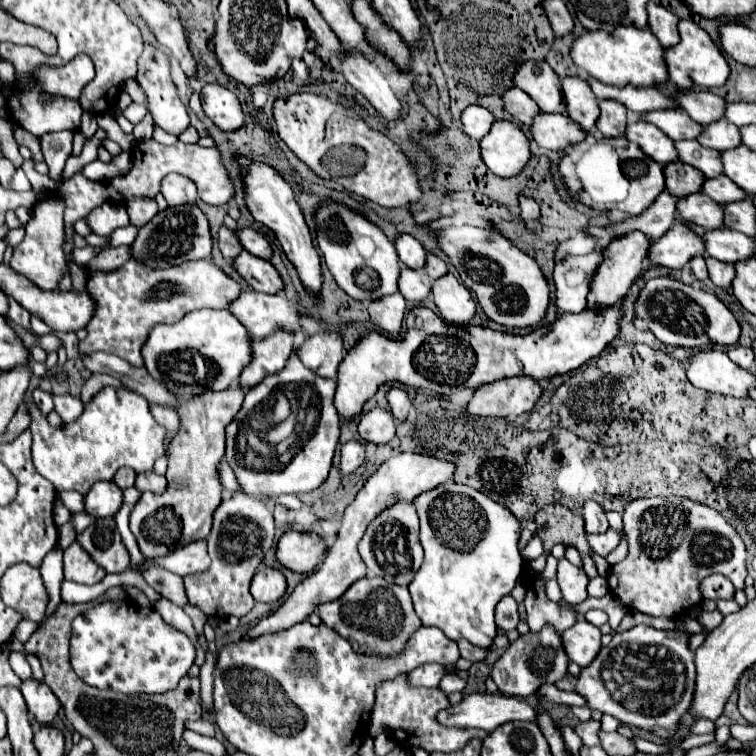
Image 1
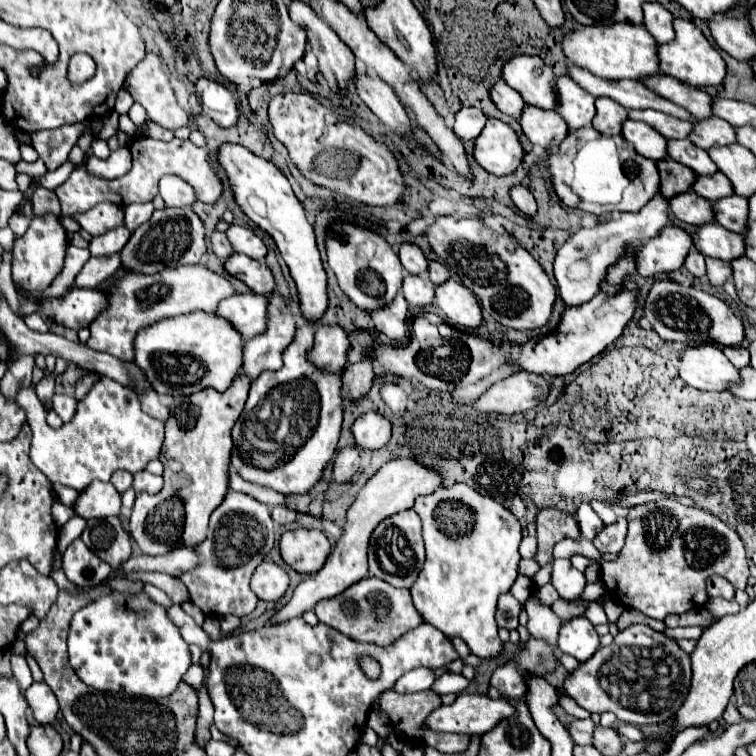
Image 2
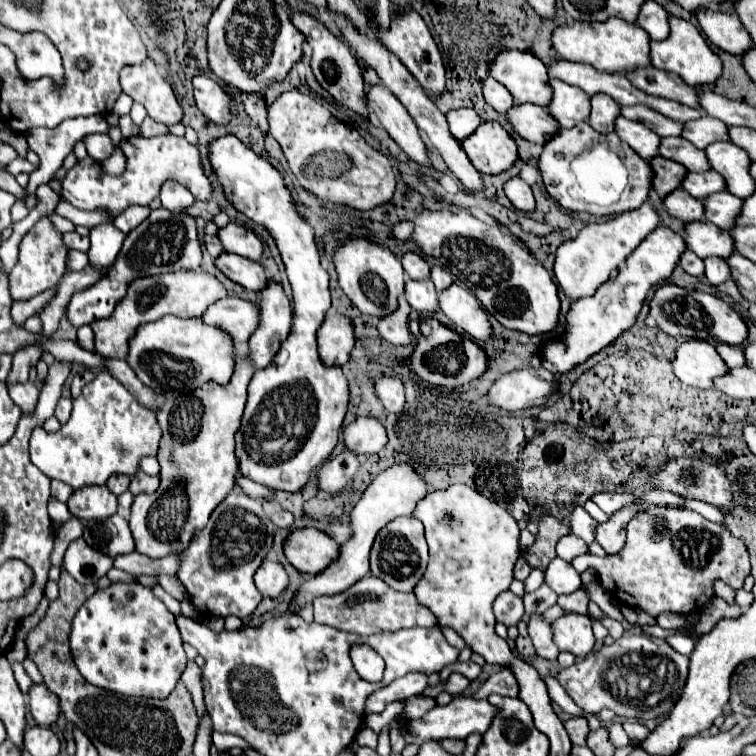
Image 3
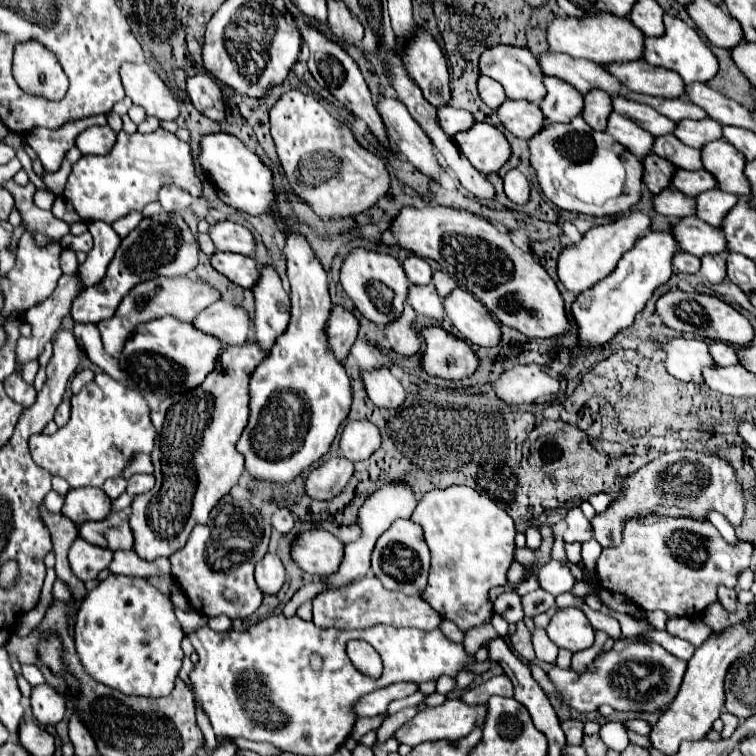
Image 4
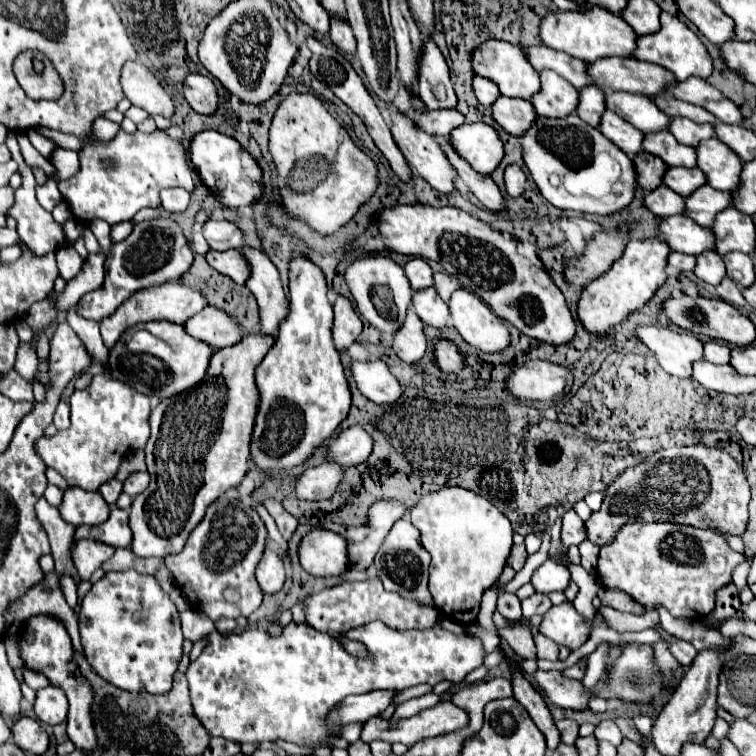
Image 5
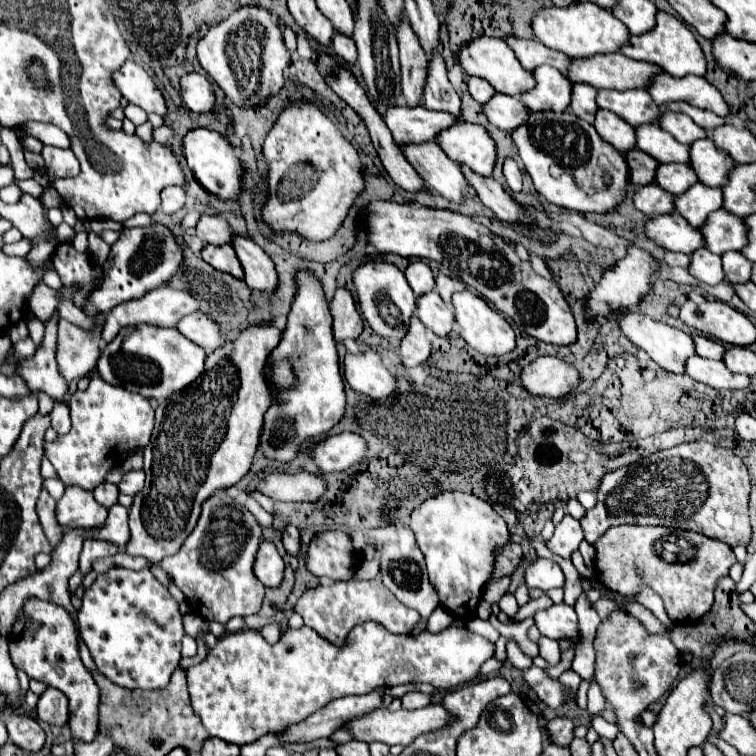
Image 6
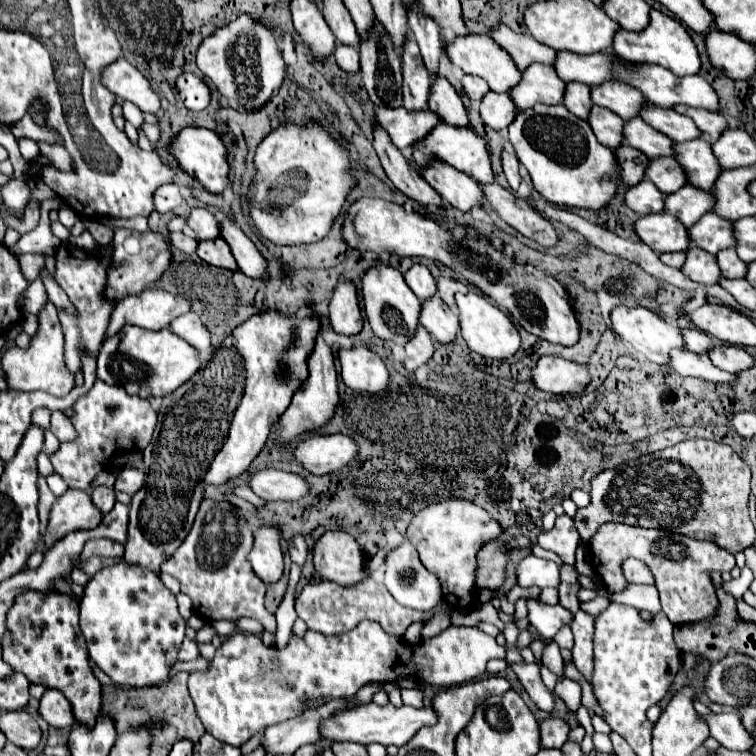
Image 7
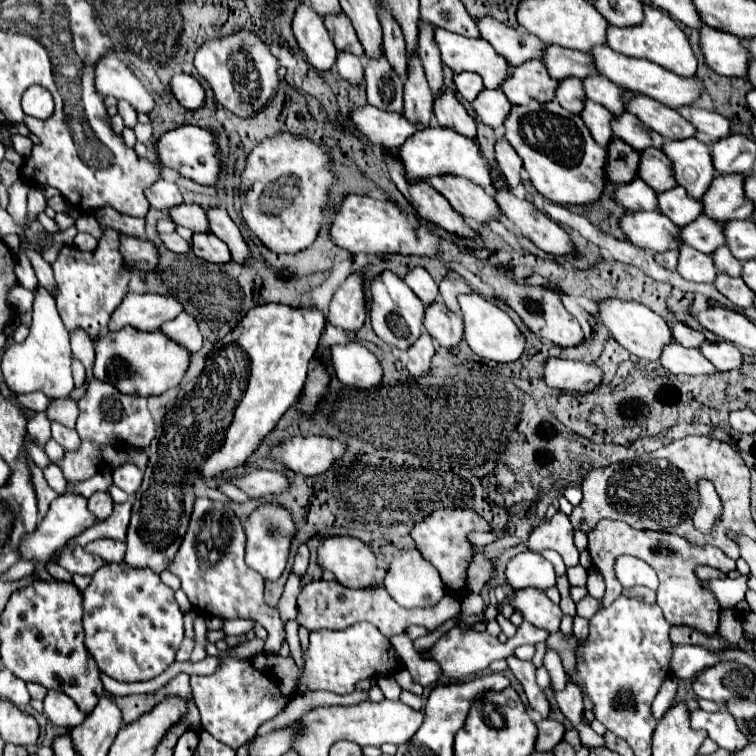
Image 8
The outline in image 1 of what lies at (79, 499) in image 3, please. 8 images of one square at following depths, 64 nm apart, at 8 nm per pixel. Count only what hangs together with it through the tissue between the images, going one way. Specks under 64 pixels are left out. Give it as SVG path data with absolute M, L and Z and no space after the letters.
M100 480L86 494L86 512L96 518L108 518L118 512L124 502L124 490L114 480Z

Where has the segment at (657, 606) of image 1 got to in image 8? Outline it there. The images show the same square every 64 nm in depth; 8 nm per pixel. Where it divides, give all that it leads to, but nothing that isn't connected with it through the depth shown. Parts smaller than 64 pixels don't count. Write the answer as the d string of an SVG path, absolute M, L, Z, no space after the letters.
M600 520L596 524L596 528L588 534L588 552L592 556L596 570L604 576L604 582L606 582L606 594L602 598L602 606L612 604L620 596L622 584L616 578L614 564L616 564L618 556L630 554L630 556L644 560L646 564L650 564L656 570L658 580L660 580L658 606L662 608L662 612L670 624L686 624L686 626L698 628L706 634L716 632L720 604L718 604L718 598L702 586L700 578L696 576L696 568L698 566L712 566L712 568L718 568L722 572L734 570L736 562L732 558L728 558L724 552L720 552L720 548L714 548L710 544L696 546L696 544L688 542L686 538L676 536L676 534L668 534L668 532L636 530L624 522Z

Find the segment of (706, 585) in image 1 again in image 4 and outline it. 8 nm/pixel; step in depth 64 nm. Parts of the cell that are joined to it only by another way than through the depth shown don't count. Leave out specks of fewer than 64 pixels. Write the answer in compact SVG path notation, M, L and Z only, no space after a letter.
M718 586L718 600L722 602L722 606L726 610L736 610L736 590L734 588L726 588L726 586Z

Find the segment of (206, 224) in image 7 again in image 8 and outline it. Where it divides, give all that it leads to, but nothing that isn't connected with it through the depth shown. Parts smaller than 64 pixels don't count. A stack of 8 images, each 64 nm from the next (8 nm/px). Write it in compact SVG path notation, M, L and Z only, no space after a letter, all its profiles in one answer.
M180 204L176 208L170 210L170 218L178 224L178 226L186 226L190 228L194 234L196 232L212 232L208 226L208 216L206 210L196 206L196 204Z

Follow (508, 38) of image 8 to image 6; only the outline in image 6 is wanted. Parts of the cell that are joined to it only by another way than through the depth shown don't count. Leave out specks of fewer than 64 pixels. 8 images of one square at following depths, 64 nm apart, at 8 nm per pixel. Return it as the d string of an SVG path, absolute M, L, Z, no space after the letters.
M510 36L510 38L504 38L510 48L514 48L520 64L524 68L538 68L542 64L548 64L548 66L554 66L556 70L560 70L564 76L568 76L568 70L570 70L570 64L572 64L572 58L564 56L562 52L556 52L556 50L550 50L546 48L544 44L540 44L538 40L520 40L516 36Z

